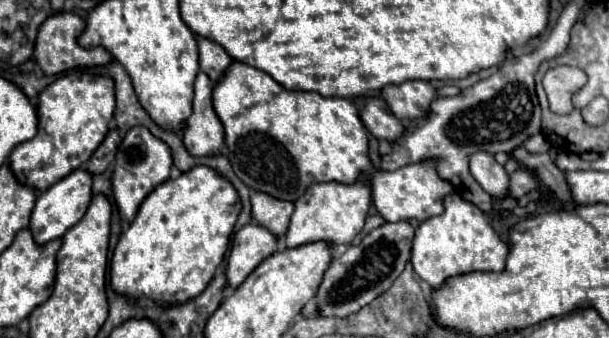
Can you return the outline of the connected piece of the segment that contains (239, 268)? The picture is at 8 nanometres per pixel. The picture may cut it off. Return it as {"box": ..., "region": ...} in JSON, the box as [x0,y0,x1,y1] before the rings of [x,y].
{"box":[226,222,278,288],"region":[[[254,222],[242,226],[234,234],[232,250],[228,256],[228,268],[226,268],[228,286],[238,288],[264,258],[272,256],[278,250],[276,246],[278,246],[276,236],[272,236],[262,226]]]}

